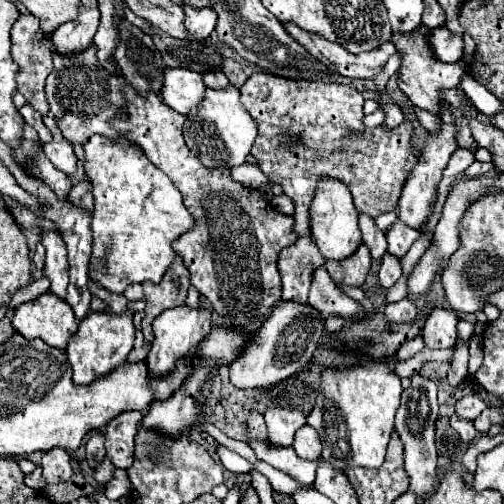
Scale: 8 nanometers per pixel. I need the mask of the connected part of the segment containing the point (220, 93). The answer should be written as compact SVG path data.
M229 85L227 89L205 89L205 97L199 103L199 109L189 113L185 119L183 137L187 147L203 161L203 165L217 167L217 163L225 163L235 167L245 163L257 137L257 125L239 103L239 89Z

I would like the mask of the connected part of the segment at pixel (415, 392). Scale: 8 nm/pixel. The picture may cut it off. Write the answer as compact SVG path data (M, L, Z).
M421 375L413 377L413 383L409 389L401 395L401 405L395 415L395 429L405 445L405 471L409 473L411 485L409 489L415 491L419 497L425 491L431 491L437 487L437 447L435 447L435 421L439 417L439 405L437 405L437 385Z

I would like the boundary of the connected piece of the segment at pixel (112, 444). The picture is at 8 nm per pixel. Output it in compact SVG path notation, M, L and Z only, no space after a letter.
M125 411L105 427L107 457L117 469L127 469L133 463L133 437L143 413Z

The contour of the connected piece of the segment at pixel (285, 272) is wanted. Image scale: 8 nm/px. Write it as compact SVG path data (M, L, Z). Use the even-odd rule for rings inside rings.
M301 237L279 253L279 271L283 279L283 299L307 303L313 271L325 263L325 257L309 237Z

